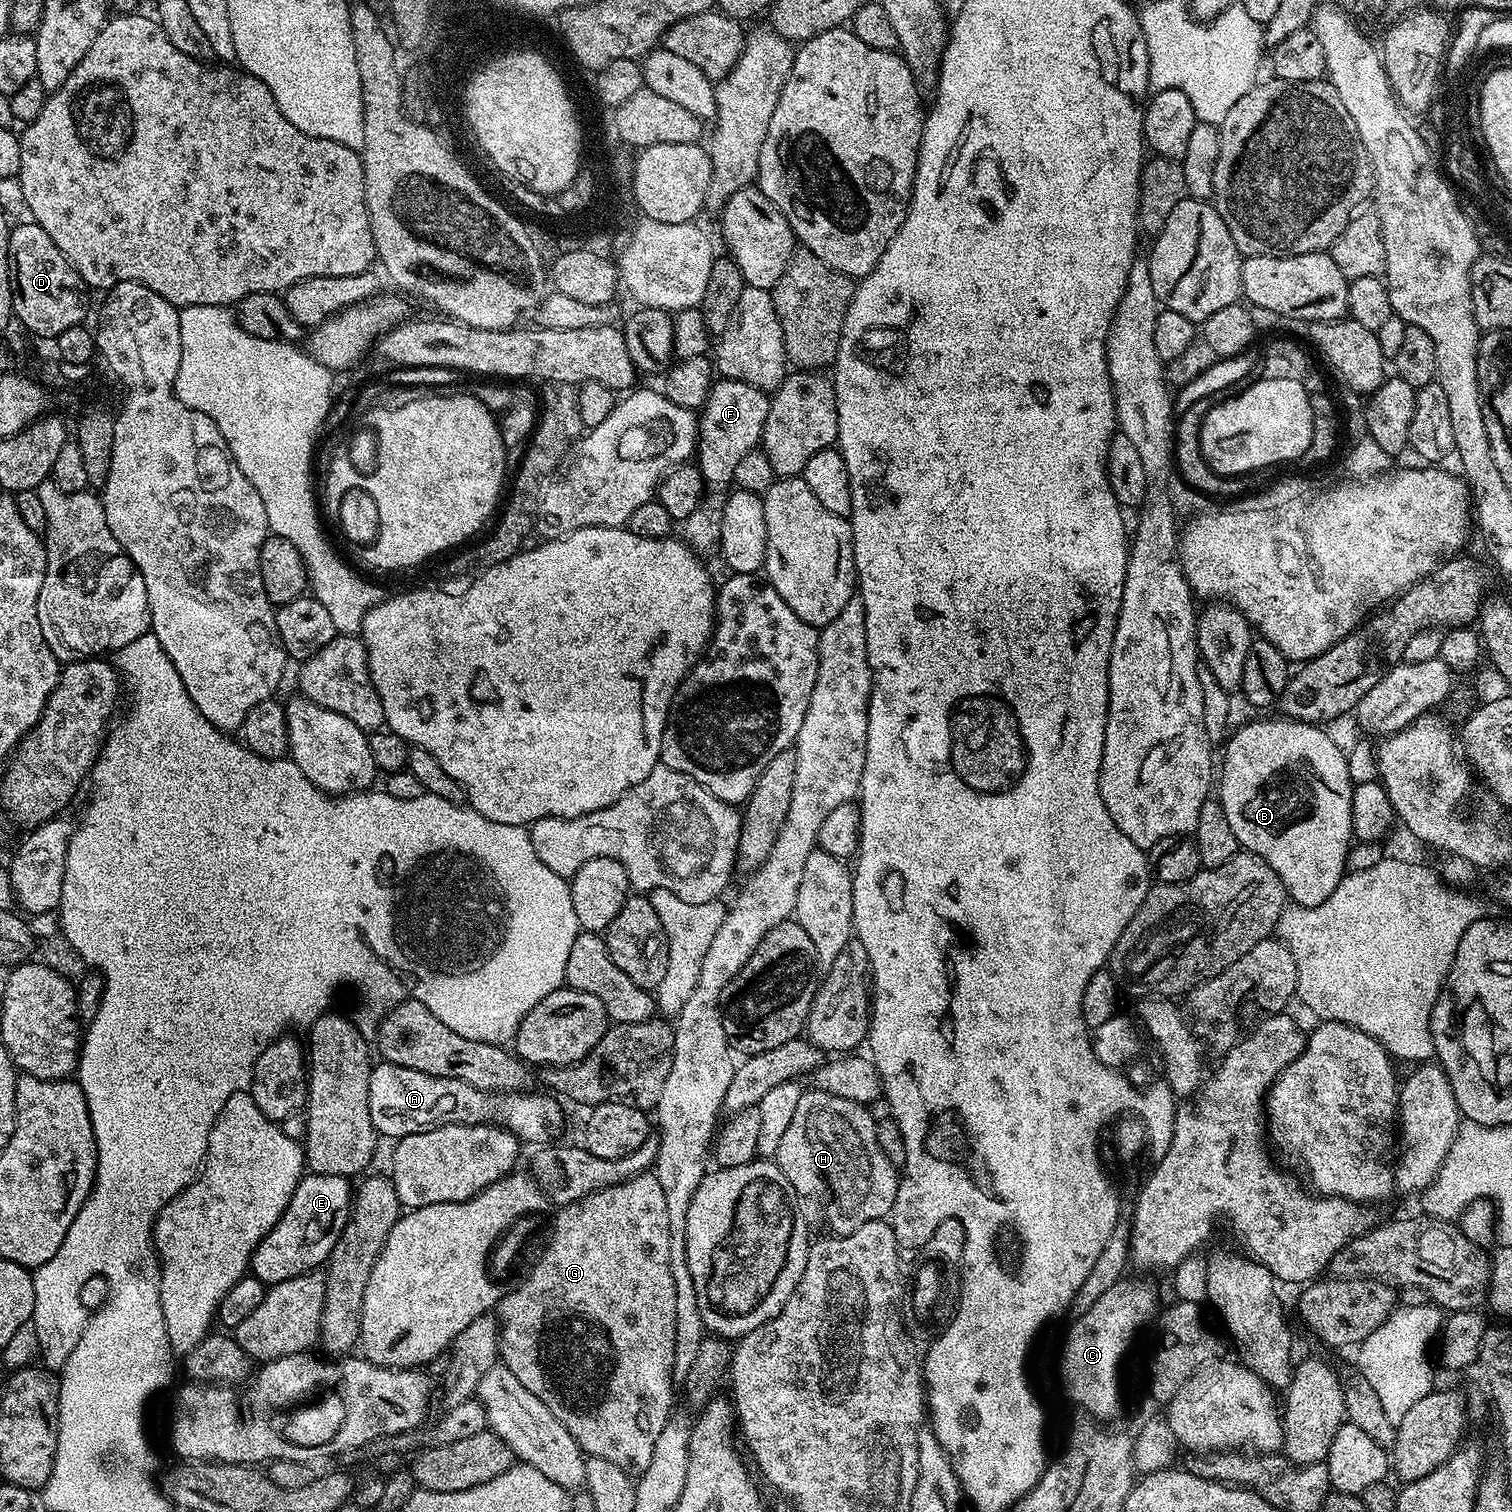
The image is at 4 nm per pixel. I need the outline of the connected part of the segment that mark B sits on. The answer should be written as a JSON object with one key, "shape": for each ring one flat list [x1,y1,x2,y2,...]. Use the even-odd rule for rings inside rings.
{"shape":[[1279,718,1280,720,1252,720,1244,724,1240,729,1233,731,1227,737,1223,745,1224,765,1218,768,1218,799,1222,810,1226,810,1226,822,1230,822,1230,830,1234,830,1234,838,1237,845,1245,852,1252,852,1258,858,1262,858,1278,874,1282,886,1288,891,1288,898,1292,904,1300,904,1304,908,1318,906,1334,894,1338,882,1346,874,1348,862,1348,849,1354,843,1352,835,1352,790,1353,782,1347,772,1347,755,1345,749,1340,749,1326,733,1323,727,1314,724,1305,724,1297,719]]}

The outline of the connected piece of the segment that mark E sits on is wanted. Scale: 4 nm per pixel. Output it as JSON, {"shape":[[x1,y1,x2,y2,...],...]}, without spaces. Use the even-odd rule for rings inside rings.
{"shape":[[305,1174,301,1176,282,1218,262,1238,254,1250,250,1265,251,1275,258,1277,265,1286,286,1282,291,1276,303,1276,323,1265,334,1250,348,1216,352,1212,354,1184,347,1176,334,1174]]}

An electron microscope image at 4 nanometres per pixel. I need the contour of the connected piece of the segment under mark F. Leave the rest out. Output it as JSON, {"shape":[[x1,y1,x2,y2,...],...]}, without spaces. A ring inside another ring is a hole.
{"shape":[[720,378,713,383,704,407,699,409,700,435,696,438,694,463,704,479,704,493,694,514,679,521,678,532,684,543,701,558,708,558,711,552,716,554,720,551,722,510,734,484,734,470,743,456,763,441,766,414,770,414,771,405,769,393,765,389,750,386,750,382]]}

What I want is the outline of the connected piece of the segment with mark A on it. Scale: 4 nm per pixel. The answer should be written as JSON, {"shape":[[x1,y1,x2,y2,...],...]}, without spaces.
{"shape":[[380,1062,370,1074,370,1122,374,1122,381,1137,392,1136,391,1138,434,1130,447,1124,495,1124,513,1132,521,1142,529,1140,535,1146,544,1146,555,1141,552,1139,563,1130,564,1112,560,1109,561,1101,555,1095,532,1091,483,1092,470,1086,470,1082,458,1082,458,1078,438,1078,422,1074,422,1070,410,1070,406,1066]]}

